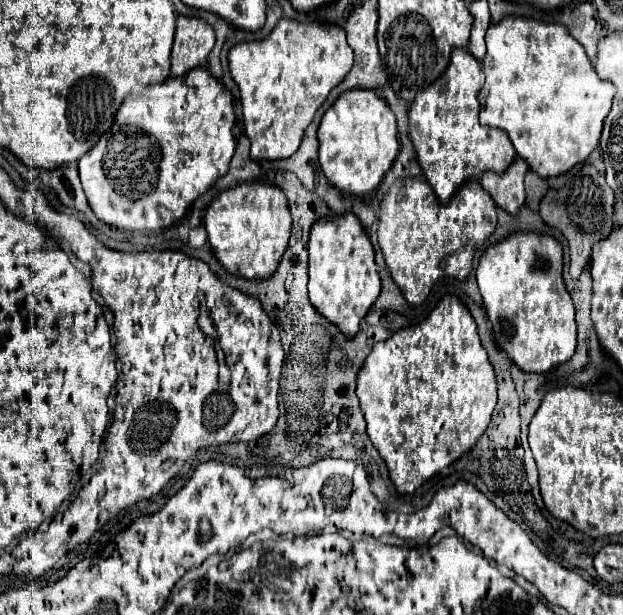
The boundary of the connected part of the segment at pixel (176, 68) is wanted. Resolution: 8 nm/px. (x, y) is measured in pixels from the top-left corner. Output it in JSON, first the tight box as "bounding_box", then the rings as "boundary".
{"bounding_box":[170,17,214,77],"boundary":[[[178,17],[174,45],[172,45],[172,73],[170,77],[180,77],[188,69],[206,67],[208,53],[214,47],[214,31],[212,27],[194,17]]]}

